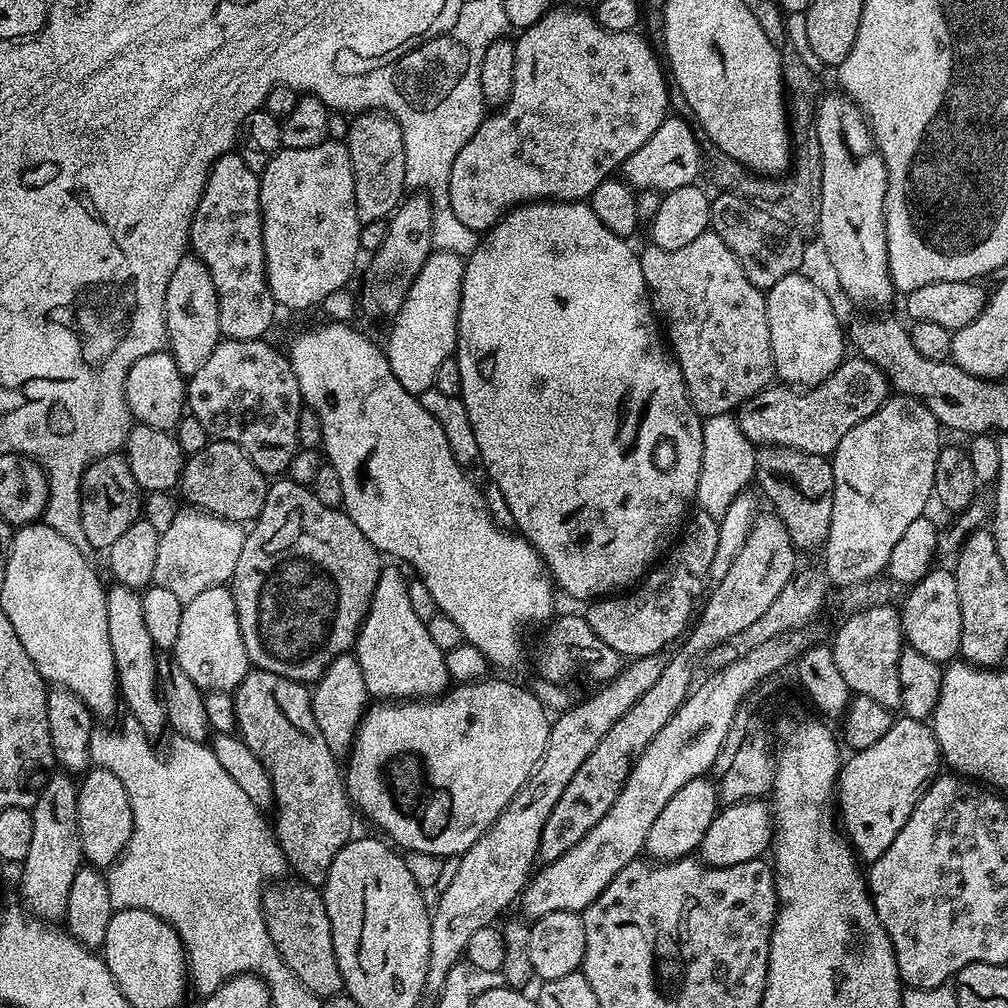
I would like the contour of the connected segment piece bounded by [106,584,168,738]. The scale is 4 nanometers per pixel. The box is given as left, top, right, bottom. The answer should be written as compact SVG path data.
M111 585L107 590L106 620L110 648L114 653L118 696L128 707L127 715L148 737L157 738L168 728L164 703L160 701L160 687L156 685L157 649L143 621L141 595L124 585Z

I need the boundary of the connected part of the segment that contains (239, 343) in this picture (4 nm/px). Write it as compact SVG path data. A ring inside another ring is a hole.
M221 339L214 354L202 362L194 375L186 380L186 408L191 416L206 426L209 437L214 440L234 442L258 466L258 470L269 478L287 473L294 454L300 448L298 442L298 414L302 397L298 378L292 369L292 362L283 351L268 345L267 339L230 340Z

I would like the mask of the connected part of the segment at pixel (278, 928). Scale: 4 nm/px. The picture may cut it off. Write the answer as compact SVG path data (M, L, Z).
M291 879L272 882L265 887L264 921L270 938L286 966L290 966L290 970L309 992L321 998L341 995L344 992L344 979L338 970L330 918L326 914L323 895L313 885Z

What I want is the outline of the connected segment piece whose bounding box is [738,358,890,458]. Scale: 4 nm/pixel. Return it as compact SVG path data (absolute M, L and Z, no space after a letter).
M852 358L845 359L844 363L841 364L838 370L834 370L834 374L830 374L820 384L813 384L805 387L803 390L797 390L792 386L769 386L762 389L756 396L751 396L745 404L741 404L738 409L738 423L742 434L752 443L753 446L779 446L782 448L793 448L799 452L805 452L806 454L814 454L815 456L822 456L825 458L831 457L832 453L835 452L838 442L842 442L842 438L846 438L846 434L850 430L854 430L854 426L858 426L858 422L862 422L866 418L870 418L870 414L874 414L884 405L884 401L889 399L890 396L890 385L888 377L884 375L884 372L878 366L874 366L870 361L863 358Z

